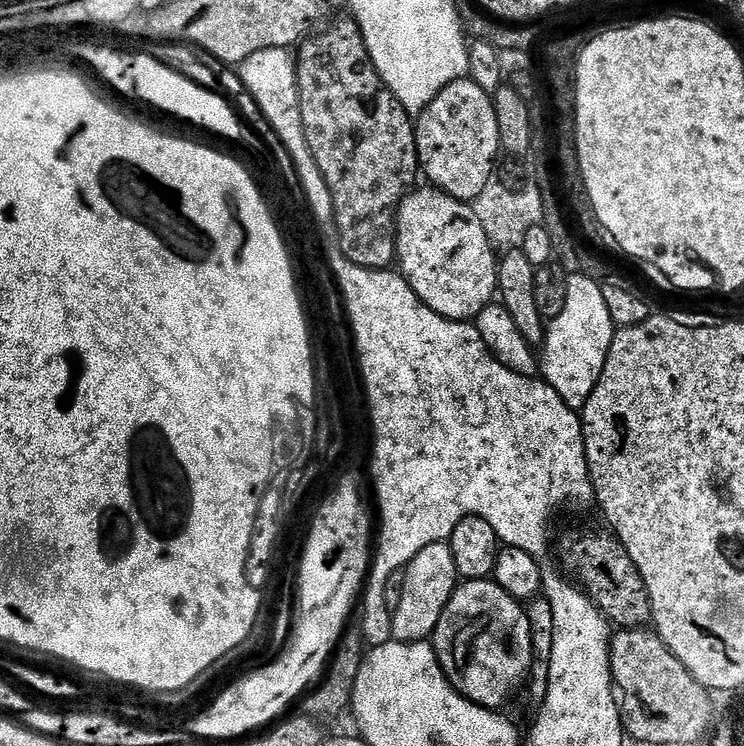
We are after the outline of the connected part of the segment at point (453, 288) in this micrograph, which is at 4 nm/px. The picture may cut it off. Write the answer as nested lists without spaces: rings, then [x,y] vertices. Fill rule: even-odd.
[[[453,202],[450,214],[428,214],[428,228],[416,228],[416,222],[420,226],[420,218],[394,222],[399,273],[408,280],[408,285],[414,290],[414,294],[418,294],[420,301],[439,316],[461,322],[475,321],[480,311],[493,303],[497,295],[498,256],[487,240],[486,231],[475,218],[470,203],[465,202],[458,208]]]

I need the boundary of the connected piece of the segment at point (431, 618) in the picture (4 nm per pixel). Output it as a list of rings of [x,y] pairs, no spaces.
[[[435,542],[426,546],[409,562],[402,572],[404,585],[400,588],[400,601],[390,616],[390,636],[392,640],[400,640],[403,644],[419,644],[433,635],[450,602],[450,598],[458,587],[458,575],[454,554],[449,545]]]

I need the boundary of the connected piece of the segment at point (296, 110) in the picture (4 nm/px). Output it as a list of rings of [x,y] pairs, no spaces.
[[[266,48],[250,54],[238,66],[238,78],[247,82],[249,89],[255,92],[251,103],[260,107],[266,123],[272,127],[275,139],[283,144],[285,140],[304,142],[304,123],[300,109],[300,78],[296,70],[296,57],[286,48]]]

